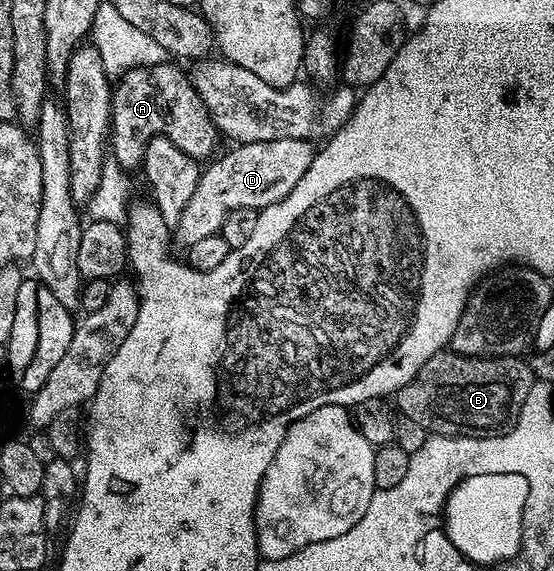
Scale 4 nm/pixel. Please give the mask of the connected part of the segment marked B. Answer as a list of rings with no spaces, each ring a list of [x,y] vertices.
[[[443,350],[433,356],[396,394],[396,408],[414,424],[430,434],[439,436],[485,436],[498,434],[518,419],[528,398],[528,390],[535,382],[529,363],[517,356],[465,356],[453,350]]]

